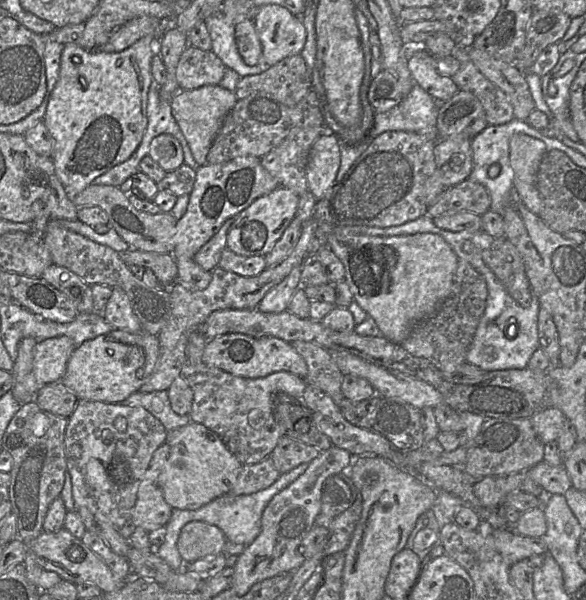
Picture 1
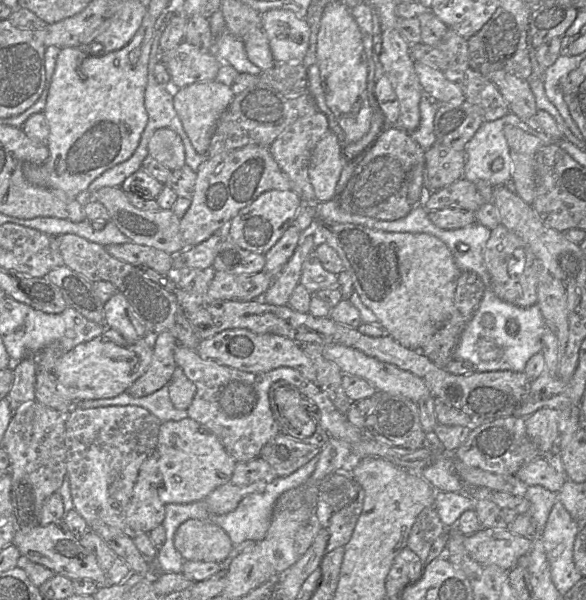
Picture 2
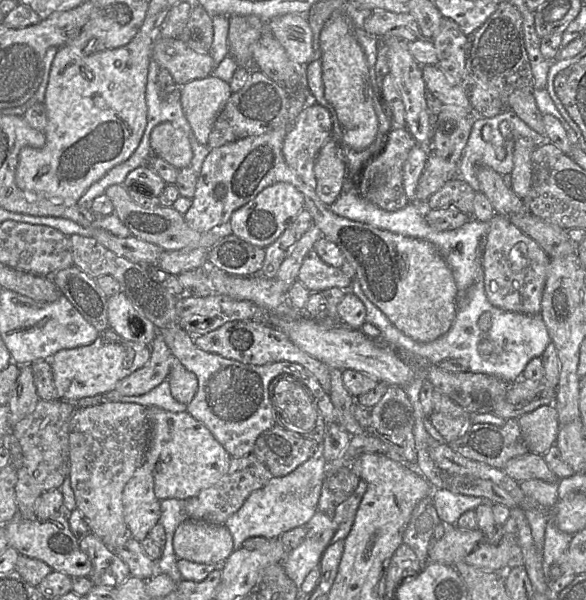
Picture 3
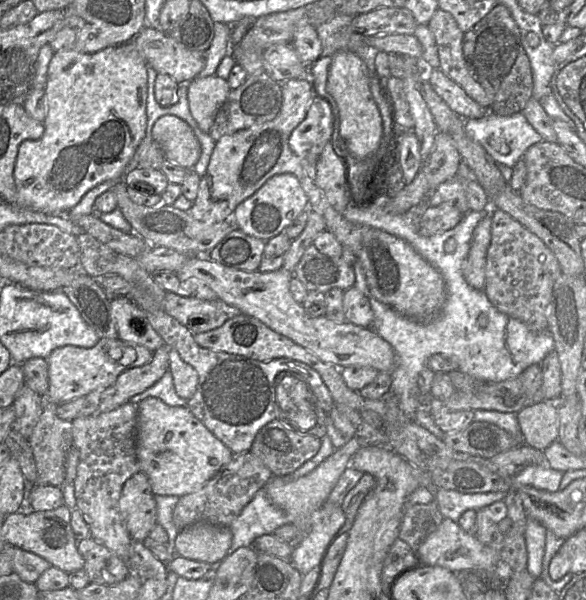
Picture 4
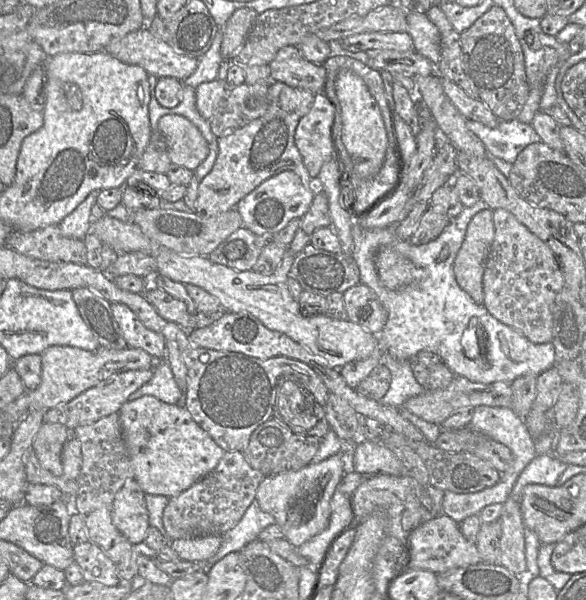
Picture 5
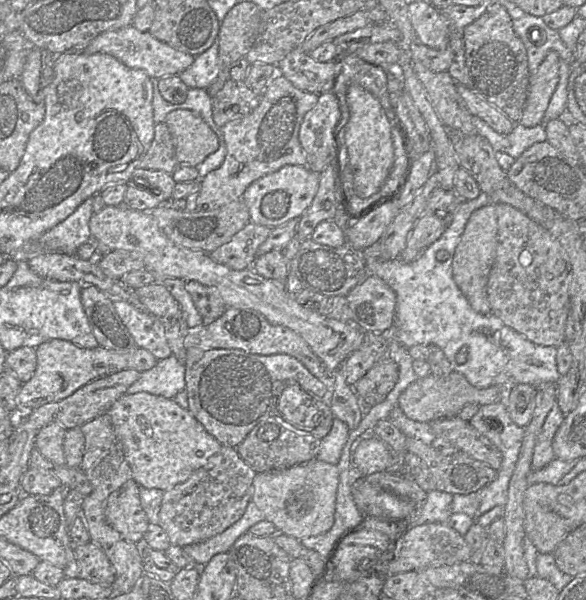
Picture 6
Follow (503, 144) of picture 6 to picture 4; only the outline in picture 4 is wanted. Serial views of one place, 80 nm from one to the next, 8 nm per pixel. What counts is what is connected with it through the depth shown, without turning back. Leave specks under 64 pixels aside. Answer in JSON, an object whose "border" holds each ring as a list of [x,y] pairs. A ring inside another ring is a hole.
{"border":[[[520,112],[511,116],[488,113],[480,119],[466,119],[468,136],[479,143],[496,163],[513,168],[532,145],[543,141],[542,136],[532,127]],[[489,140],[505,142],[509,153],[502,155],[489,145]]]}

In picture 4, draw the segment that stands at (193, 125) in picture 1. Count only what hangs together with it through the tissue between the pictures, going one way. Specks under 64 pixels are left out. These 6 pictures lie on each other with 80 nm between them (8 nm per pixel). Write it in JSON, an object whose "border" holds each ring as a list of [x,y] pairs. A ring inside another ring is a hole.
{"border":[[[216,75],[203,78],[196,77],[187,84],[189,110],[202,132],[209,133],[216,113],[222,104],[226,101],[230,90],[231,89],[228,85],[228,82]]]}

